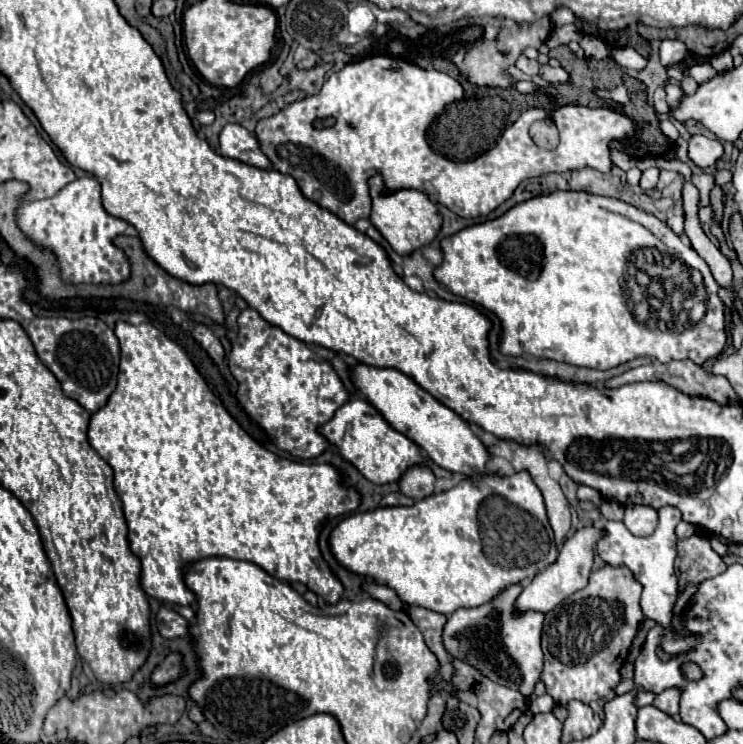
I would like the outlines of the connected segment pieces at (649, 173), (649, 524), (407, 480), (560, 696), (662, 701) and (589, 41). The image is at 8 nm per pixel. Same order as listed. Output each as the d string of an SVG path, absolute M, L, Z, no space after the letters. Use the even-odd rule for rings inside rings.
M647 168L645 172L643 172L643 176L641 176L641 188L643 190L651 190L651 188L655 188L655 184L659 182L659 168Z
M627 506L623 524L635 536L649 536L657 528L659 516L657 510L651 506Z
M413 466L401 476L399 488L405 496L409 496L413 500L421 500L421 498L427 498L433 494L435 476L427 466Z
M605 564L601 570L591 572L589 584L583 590L545 614L541 640L545 668L541 680L555 704L565 706L571 700L589 704L613 692L619 684L619 670L627 660L637 628L645 618L639 606L641 590L643 586L627 566Z
M670 688L658 694L653 700L653 706L670 716L679 713L680 692L676 688Z
M583 36L579 46L585 50L585 56L589 56L591 60L603 60L609 56L609 46L601 37Z

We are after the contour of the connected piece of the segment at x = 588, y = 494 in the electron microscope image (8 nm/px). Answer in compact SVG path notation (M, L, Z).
M579 485L577 490L577 498L580 501L590 501L597 507L600 507L603 503L603 497L601 494L595 489L585 485Z

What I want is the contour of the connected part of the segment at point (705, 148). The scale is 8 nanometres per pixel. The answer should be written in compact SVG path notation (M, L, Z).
M695 134L689 140L689 158L699 168L709 168L717 160L723 158L723 144L717 138L707 138L707 136Z

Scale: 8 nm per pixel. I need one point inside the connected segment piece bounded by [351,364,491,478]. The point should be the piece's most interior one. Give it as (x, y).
(448, 440)

